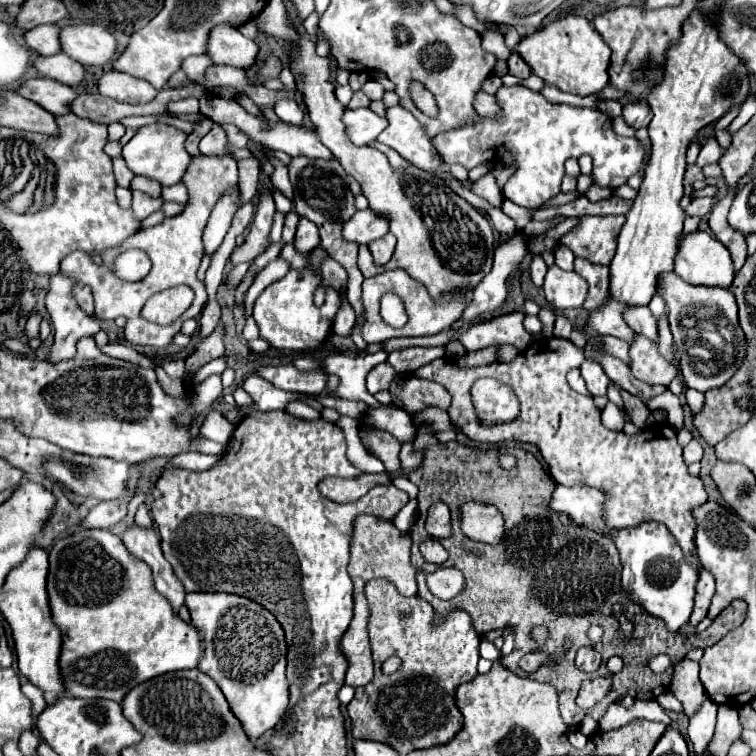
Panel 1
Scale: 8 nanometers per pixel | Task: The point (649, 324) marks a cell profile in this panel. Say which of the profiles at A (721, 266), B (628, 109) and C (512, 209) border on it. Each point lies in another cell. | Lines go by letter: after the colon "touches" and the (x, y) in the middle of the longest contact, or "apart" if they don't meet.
A: apart
B: apart
C: apart

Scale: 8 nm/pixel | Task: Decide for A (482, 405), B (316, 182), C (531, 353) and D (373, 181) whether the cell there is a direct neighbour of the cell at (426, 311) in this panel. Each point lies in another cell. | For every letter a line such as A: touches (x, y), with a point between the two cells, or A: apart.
A: apart
B: touches (364, 314)
C: apart
D: touches (419, 282)

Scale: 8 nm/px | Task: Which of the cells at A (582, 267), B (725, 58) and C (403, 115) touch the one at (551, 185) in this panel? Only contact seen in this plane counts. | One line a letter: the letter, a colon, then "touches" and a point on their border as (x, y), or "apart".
A: apart
B: touches (644, 164)
C: touches (438, 151)

